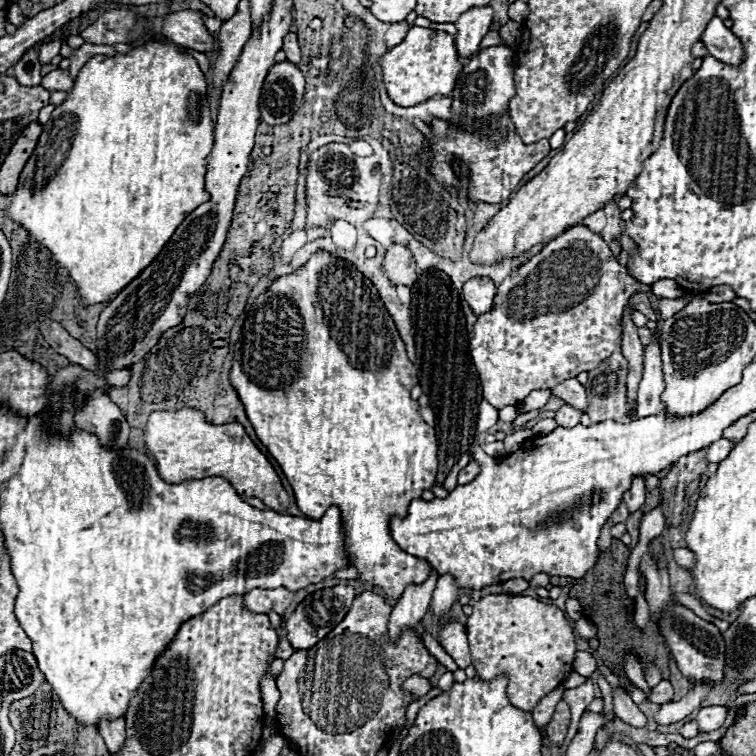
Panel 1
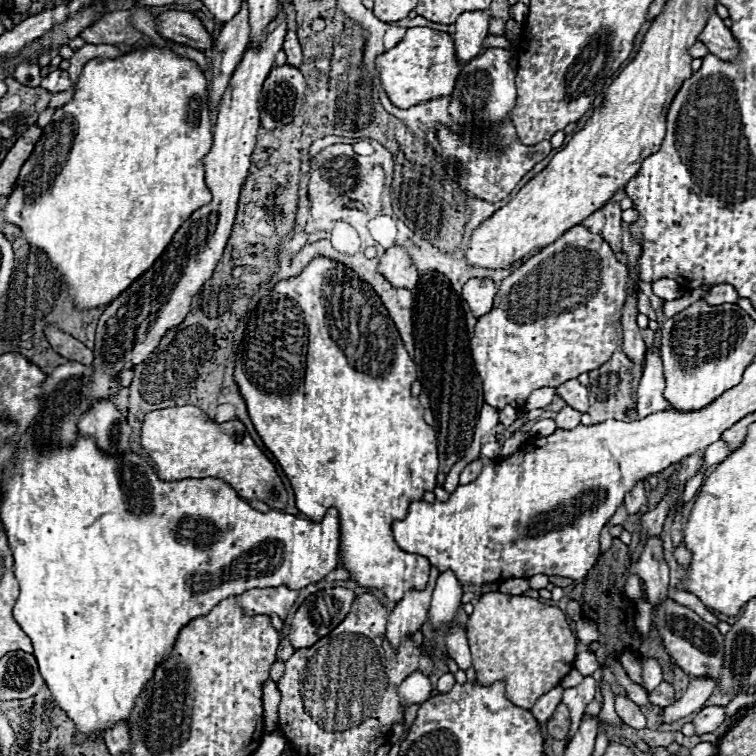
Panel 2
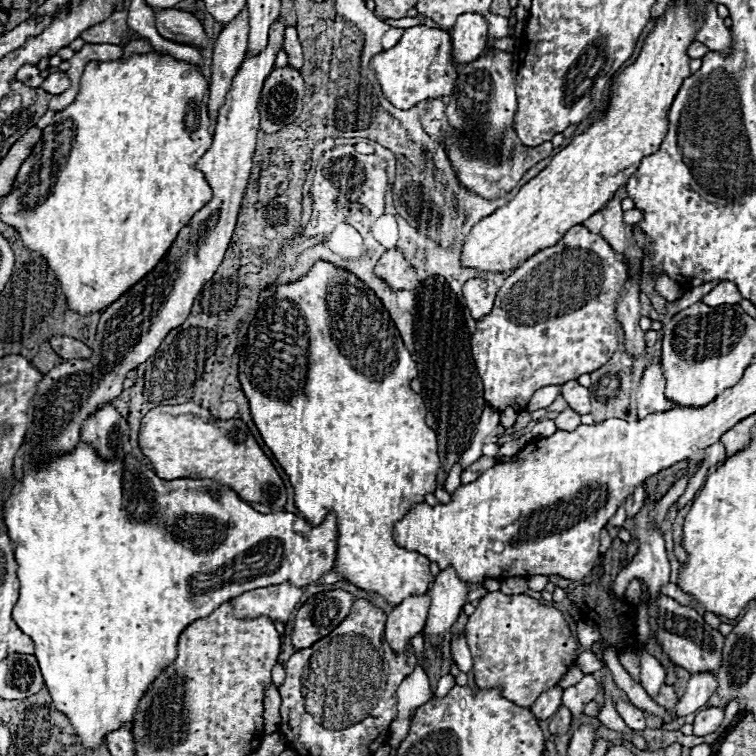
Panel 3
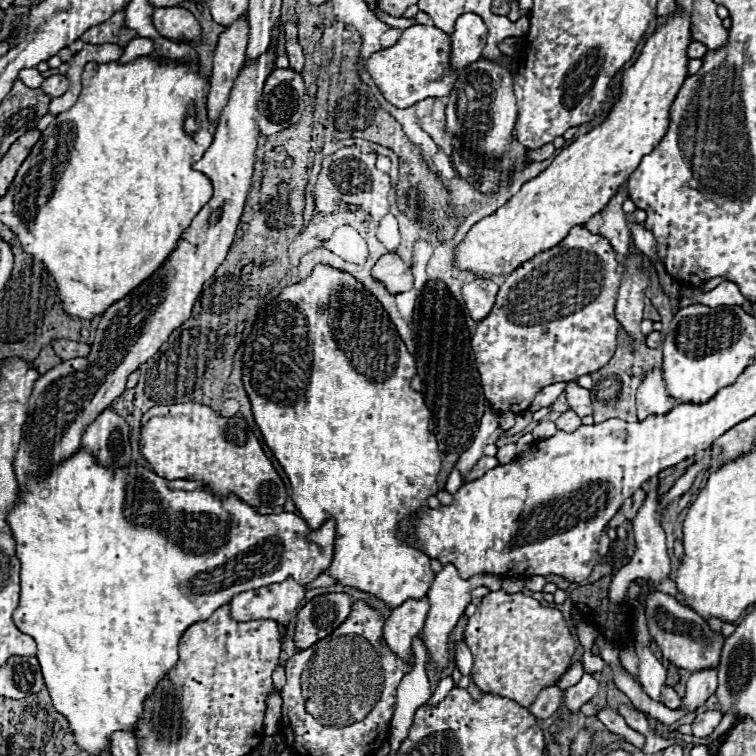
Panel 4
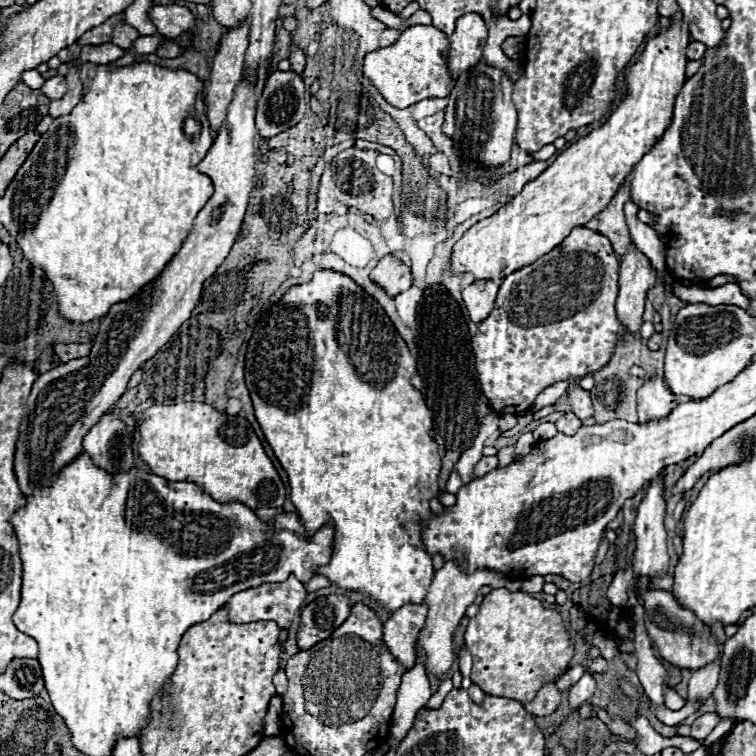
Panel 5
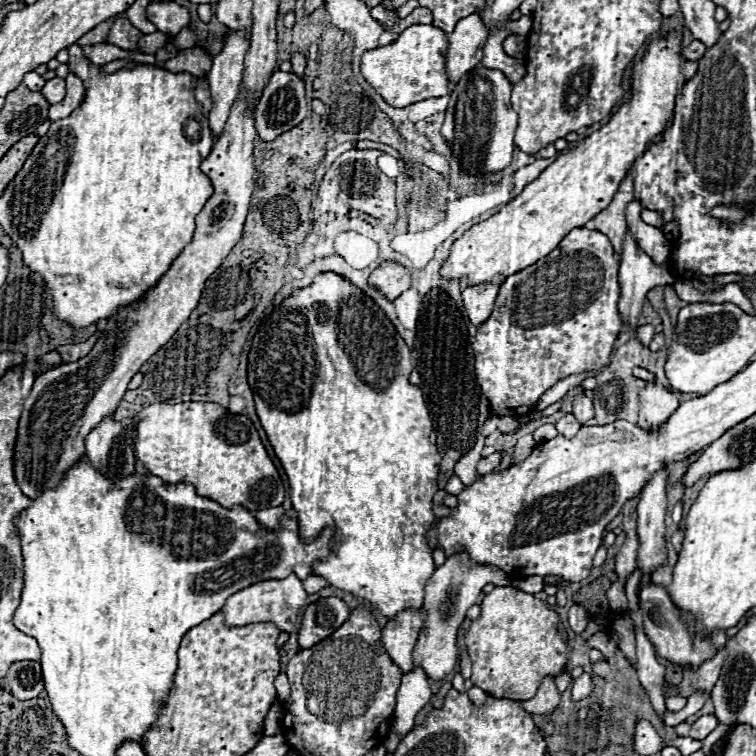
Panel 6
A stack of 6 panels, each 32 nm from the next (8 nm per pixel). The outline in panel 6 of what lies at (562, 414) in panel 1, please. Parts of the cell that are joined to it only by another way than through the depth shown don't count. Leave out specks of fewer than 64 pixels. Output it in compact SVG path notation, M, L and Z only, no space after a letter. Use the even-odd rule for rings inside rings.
M566 414L566 416L562 416L562 418L556 422L556 430L558 430L562 436L566 436L566 438L574 438L576 432L578 432L578 428L580 428L580 424L578 424L578 420L576 420L572 414Z

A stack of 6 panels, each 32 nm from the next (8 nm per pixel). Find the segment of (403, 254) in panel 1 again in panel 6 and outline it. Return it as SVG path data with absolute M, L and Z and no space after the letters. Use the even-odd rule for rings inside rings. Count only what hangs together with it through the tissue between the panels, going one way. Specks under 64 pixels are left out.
M388 262L370 274L368 284L374 286L378 292L382 292L386 300L396 300L402 292L410 288L410 276L404 266Z

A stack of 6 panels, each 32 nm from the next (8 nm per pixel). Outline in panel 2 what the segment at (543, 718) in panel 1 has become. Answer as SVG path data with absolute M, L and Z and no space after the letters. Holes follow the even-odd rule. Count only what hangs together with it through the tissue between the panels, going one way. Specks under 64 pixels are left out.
M556 686L556 688L552 688L552 690L546 692L546 694L542 694L542 696L536 700L536 704L530 708L530 712L534 714L534 718L536 718L538 722L548 722L548 720L550 720L550 716L552 716L554 710L556 710L556 706L562 702L562 692L564 692L564 688L562 688L562 686Z

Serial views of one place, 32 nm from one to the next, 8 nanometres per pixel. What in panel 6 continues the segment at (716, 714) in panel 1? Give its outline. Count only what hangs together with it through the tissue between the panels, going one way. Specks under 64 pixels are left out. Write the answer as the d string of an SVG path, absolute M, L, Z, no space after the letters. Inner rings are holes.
M710 714L710 716L702 716L702 718L698 718L694 724L692 724L692 728L690 728L690 738L696 738L696 740L704 740L714 728L718 726L718 720Z

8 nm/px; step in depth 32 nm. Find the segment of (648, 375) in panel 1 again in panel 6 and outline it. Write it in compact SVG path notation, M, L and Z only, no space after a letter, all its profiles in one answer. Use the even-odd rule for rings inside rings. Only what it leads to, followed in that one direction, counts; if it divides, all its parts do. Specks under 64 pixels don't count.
M660 382L648 384L640 392L640 420L638 426L644 430L660 428L676 412L680 400L668 392Z

